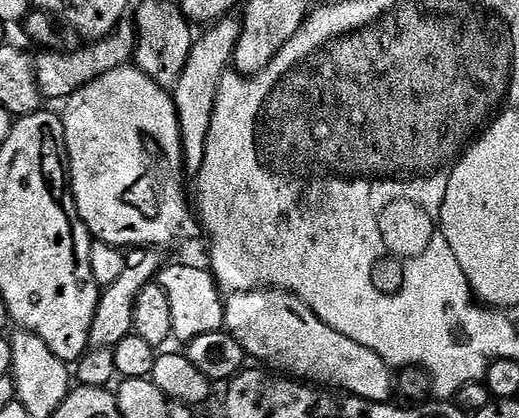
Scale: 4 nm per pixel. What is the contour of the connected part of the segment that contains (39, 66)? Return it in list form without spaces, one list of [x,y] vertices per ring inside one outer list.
[[[124,20],[119,23],[114,32],[106,34],[103,38],[88,41],[80,50],[68,54],[59,54],[56,50],[40,53],[41,56],[35,58],[35,71],[44,99],[69,99],[81,88],[93,84],[93,80],[126,67],[132,61],[136,41],[137,29],[134,21]]]

